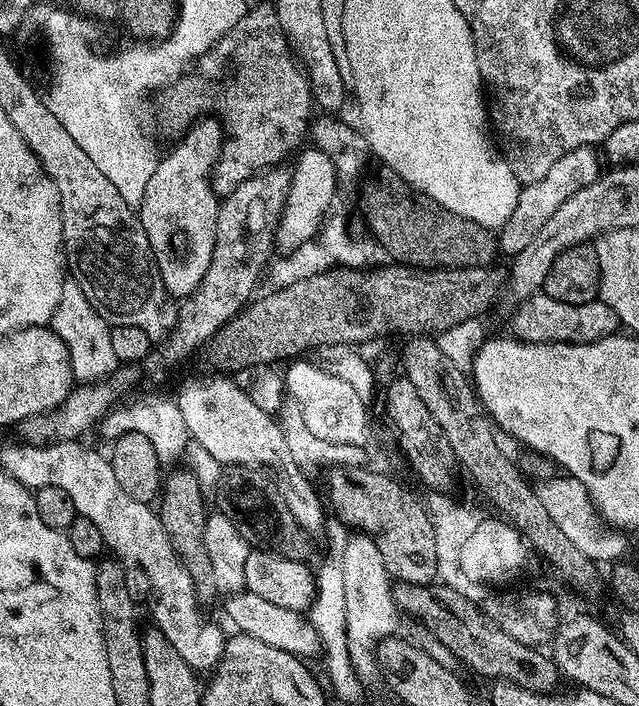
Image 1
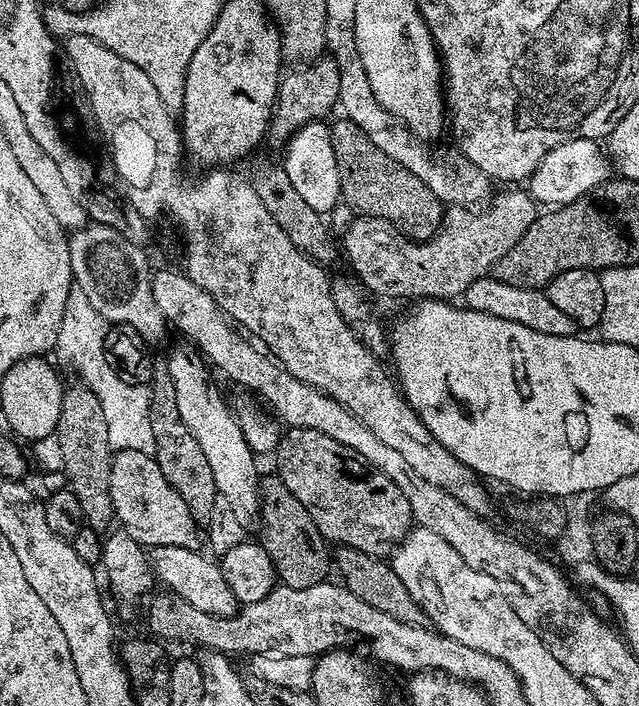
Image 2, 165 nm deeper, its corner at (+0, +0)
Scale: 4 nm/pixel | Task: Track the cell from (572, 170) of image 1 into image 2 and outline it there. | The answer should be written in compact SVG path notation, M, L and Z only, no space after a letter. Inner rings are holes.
M504 191L508 192L491 197L487 205L489 208L485 212L472 211L464 206L449 207L444 213L443 224L429 240L410 240L406 234L402 234L394 225L382 218L360 216L344 232L342 256L348 259L348 264L352 267L349 269L368 287L373 297L412 296L408 298L455 301L463 297L466 286L470 286L470 282L489 275L494 262L498 262L498 258L502 258L506 250L512 249L514 242L518 242L518 238L522 238L522 234L526 234L526 230L530 230L530 226L536 220L538 205L527 191Z

